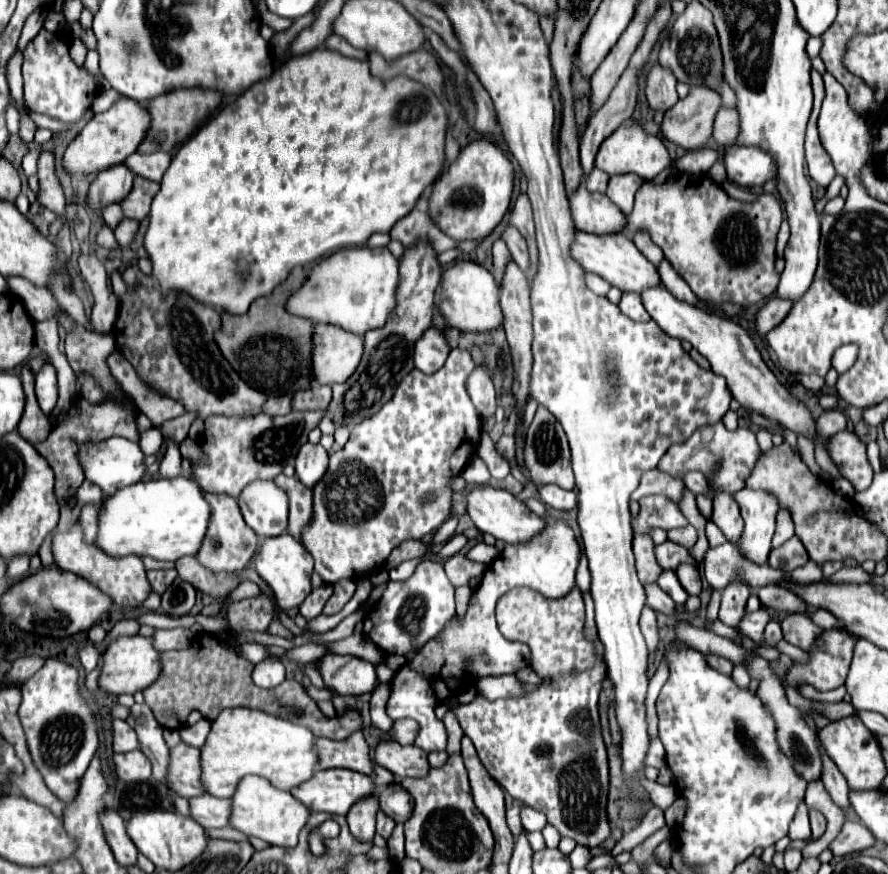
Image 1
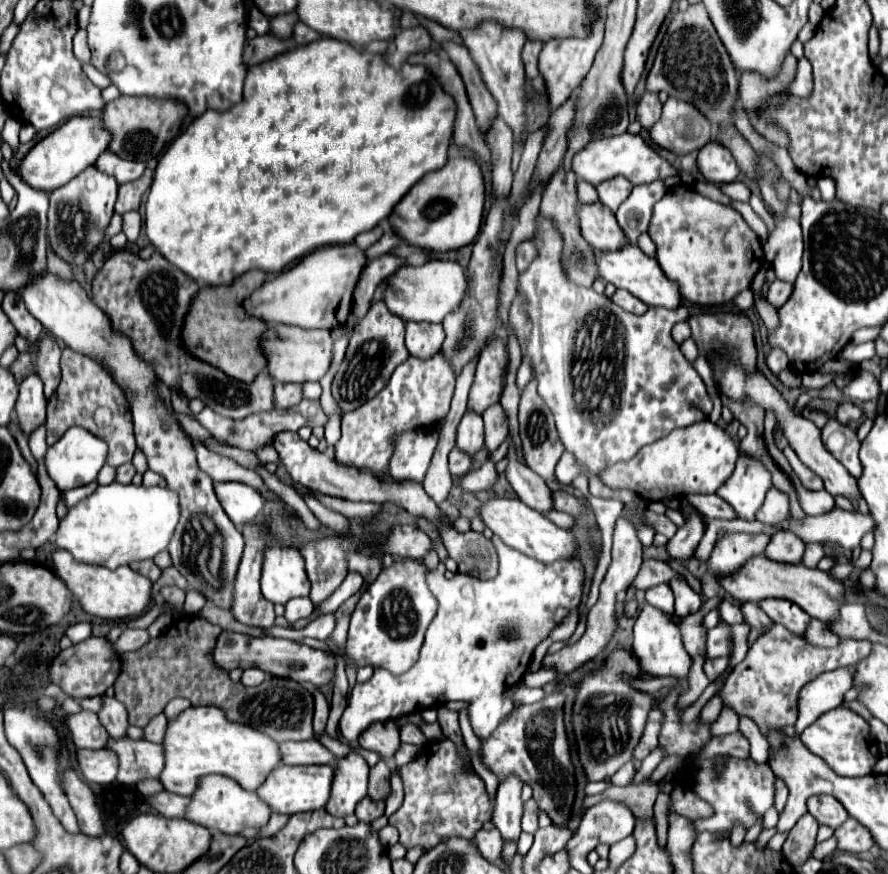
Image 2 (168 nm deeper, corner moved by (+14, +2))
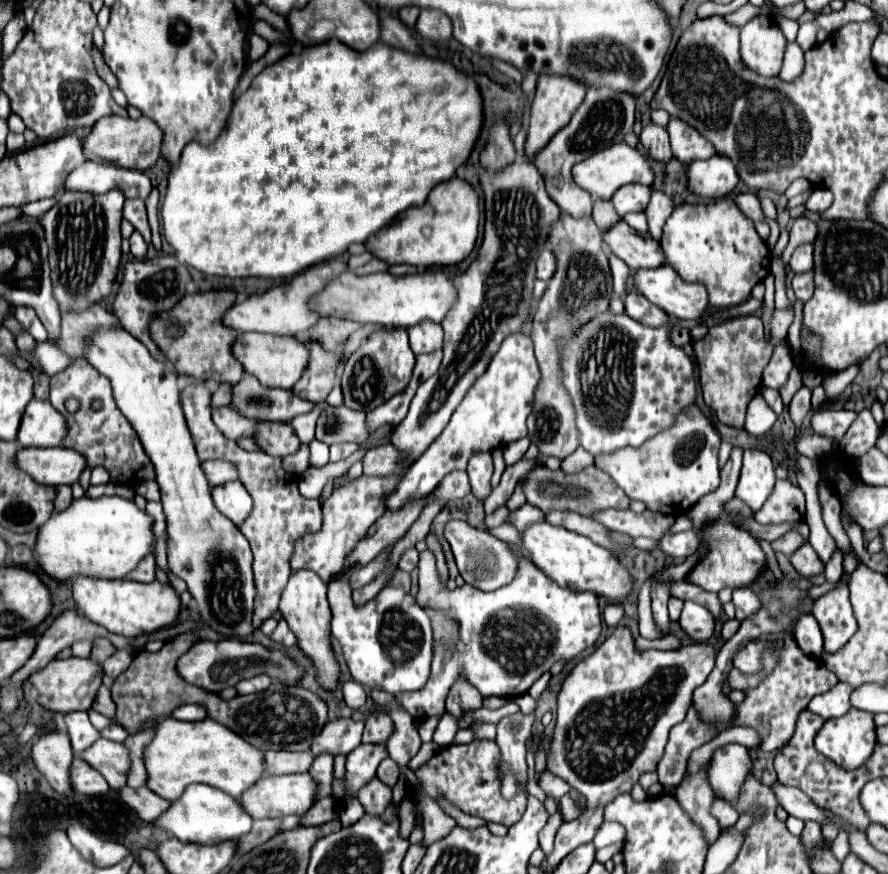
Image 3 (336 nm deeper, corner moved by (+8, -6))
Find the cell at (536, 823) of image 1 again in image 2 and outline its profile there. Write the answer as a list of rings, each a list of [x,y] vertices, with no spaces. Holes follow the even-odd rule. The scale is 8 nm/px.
[[[527,800],[527,802],[525,802],[525,814],[523,814],[523,820],[521,820],[521,828],[523,828],[523,832],[533,834],[533,832],[539,830],[537,810],[539,810],[539,808],[537,808],[535,800]]]

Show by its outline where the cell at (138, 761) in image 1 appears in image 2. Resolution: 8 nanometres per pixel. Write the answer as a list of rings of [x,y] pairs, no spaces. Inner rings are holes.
[[[105,748],[77,750],[77,762],[85,782],[111,784],[117,776],[117,756],[113,756],[113,752]]]

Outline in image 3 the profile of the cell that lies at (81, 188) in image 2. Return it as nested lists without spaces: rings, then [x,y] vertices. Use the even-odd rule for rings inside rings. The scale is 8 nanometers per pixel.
[[[119,190],[107,194],[63,192],[57,204],[43,214],[47,232],[53,294],[59,308],[81,310],[109,296],[121,260],[121,210],[125,196]]]

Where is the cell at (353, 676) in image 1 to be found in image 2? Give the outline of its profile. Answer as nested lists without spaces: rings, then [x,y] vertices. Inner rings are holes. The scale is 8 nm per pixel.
[[[223,630],[221,636],[217,638],[217,644],[211,652],[213,662],[219,668],[225,668],[227,672],[241,668],[259,668],[267,674],[279,676],[279,678],[289,678],[295,682],[311,682],[313,686],[323,686],[333,678],[333,668],[335,668],[335,658],[309,648],[305,644],[297,644],[291,640],[281,640],[281,638],[271,638],[271,636],[245,636],[241,632],[231,632],[231,630]]]

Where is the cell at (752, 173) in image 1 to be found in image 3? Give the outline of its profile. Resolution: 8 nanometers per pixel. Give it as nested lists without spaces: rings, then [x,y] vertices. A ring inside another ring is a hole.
[[[711,156],[707,160],[695,160],[689,170],[689,188],[705,198],[723,198],[739,182],[739,176],[735,172],[735,166],[727,156]]]

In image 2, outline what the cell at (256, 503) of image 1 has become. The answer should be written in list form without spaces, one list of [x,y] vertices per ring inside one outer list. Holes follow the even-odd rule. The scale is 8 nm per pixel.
[[[215,482],[215,494],[225,514],[237,528],[253,522],[265,506],[263,496],[255,488],[241,482]]]

